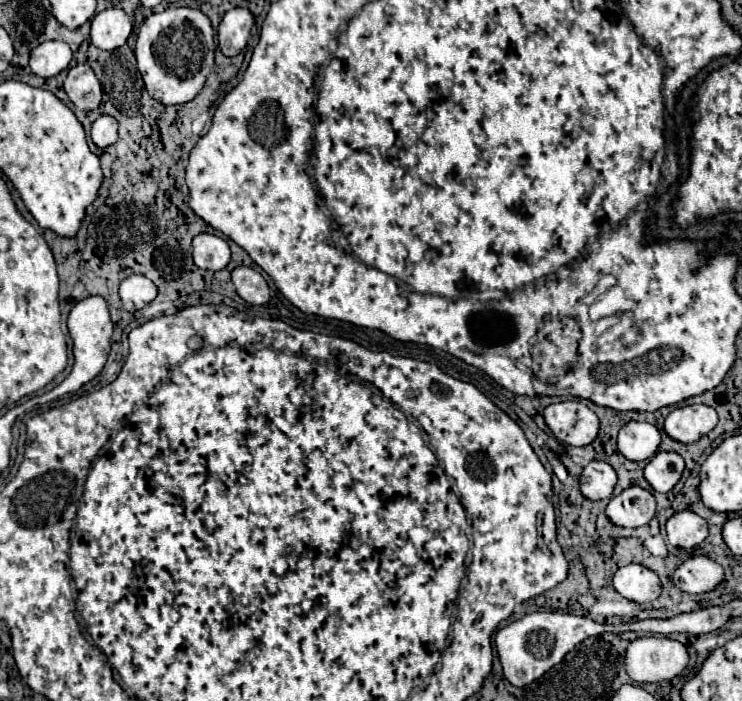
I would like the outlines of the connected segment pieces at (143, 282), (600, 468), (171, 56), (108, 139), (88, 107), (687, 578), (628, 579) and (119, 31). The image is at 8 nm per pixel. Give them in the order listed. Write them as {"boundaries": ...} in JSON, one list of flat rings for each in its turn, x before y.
{"boundaries":[[[131,275,121,283,119,297,125,311,137,311,157,297,157,287,143,275]],[[591,461,583,469,579,483,581,483,581,493,587,499,607,499,613,495,613,487,617,483,617,473,605,461]],[[167,7,165,11,153,13,139,27,135,57,137,57,137,69,141,71,145,89,155,101,159,101,163,105,181,105,181,103,195,99,195,95,201,91,201,87,213,67,213,59,215,59,215,33,213,33,209,17,203,15,201,11,189,9,189,7]],[[101,115,91,127,91,139,99,149,105,149,117,141,117,121,109,115]],[[75,65,65,79,65,93,81,111,93,111,101,103,101,83,89,65]],[[705,555,689,557,673,573,673,583,685,593,713,591,721,581,723,581,723,567]],[[637,563,617,569,613,577,613,587,625,599,635,601,635,603,649,603,657,599,661,593,661,581,657,573]],[[105,9,91,19,91,43,103,51,115,51,127,43,131,29,133,21,123,9]]]}

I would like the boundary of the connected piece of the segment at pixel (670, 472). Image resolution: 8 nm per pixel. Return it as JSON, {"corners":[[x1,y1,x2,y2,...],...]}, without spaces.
{"corners":[[659,451,645,467,645,479,649,485,659,491,667,493,673,489,673,485,681,479,681,473,685,469,685,463,679,453,667,453]]}

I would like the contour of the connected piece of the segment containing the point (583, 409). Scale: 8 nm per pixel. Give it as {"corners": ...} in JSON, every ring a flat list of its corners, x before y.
{"corners":[[581,401,553,403,543,413,553,435,573,447,583,447,595,441,599,433,599,417]]}

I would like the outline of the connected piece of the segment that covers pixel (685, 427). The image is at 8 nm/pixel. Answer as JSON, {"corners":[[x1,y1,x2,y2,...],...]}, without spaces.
{"corners":[[685,405,665,419,665,433,685,445,699,441,717,425,717,411,709,405]]}

